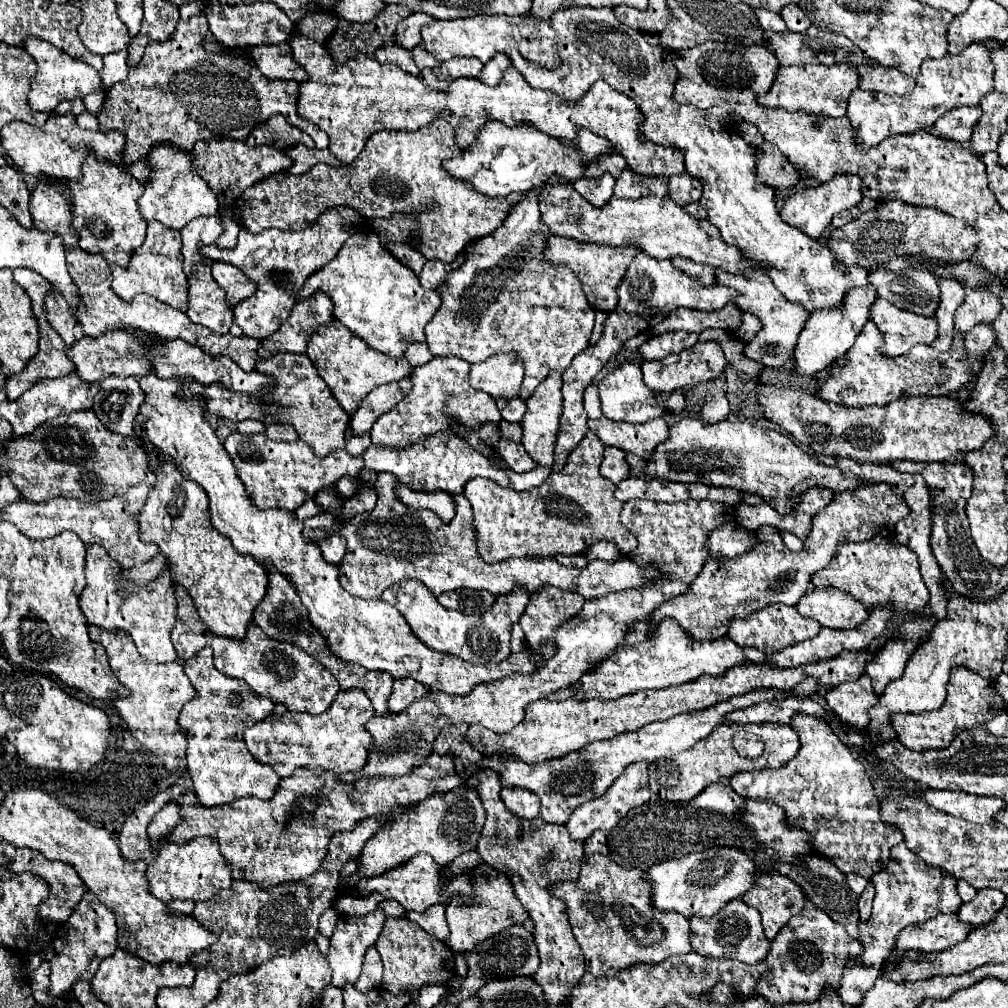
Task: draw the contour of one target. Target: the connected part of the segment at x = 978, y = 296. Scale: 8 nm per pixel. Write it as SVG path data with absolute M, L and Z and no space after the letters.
M966 288L966 300L956 310L956 330L966 334L974 324L992 324L1000 314L1000 298L986 288Z

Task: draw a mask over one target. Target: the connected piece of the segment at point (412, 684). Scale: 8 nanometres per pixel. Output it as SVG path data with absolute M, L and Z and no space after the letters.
M404 678L404 680L394 680L392 686L392 694L388 700L388 710L390 712L402 712L404 708L408 708L414 700L422 698L428 692L428 688L424 684L418 684L412 678Z

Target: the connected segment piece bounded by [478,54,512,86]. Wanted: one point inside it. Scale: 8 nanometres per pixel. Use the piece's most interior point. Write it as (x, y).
(492, 72)

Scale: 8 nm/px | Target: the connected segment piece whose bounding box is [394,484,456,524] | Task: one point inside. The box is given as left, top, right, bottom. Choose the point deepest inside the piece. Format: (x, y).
(440, 502)

